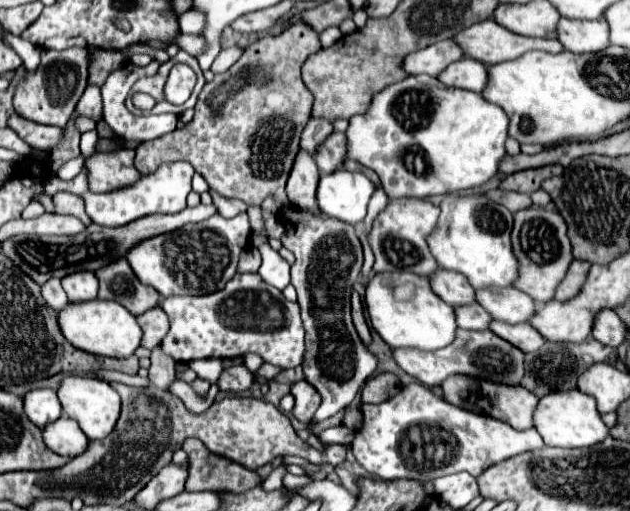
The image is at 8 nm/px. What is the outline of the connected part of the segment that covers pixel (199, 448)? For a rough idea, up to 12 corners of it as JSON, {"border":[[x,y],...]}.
{"border":[[196,438],[186,492],[242,494],[262,484],[258,472],[212,454]]}

